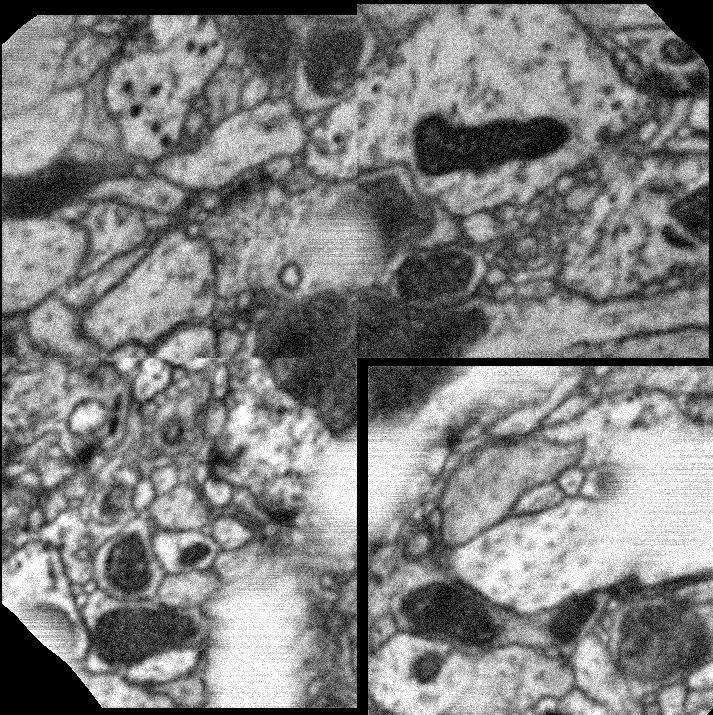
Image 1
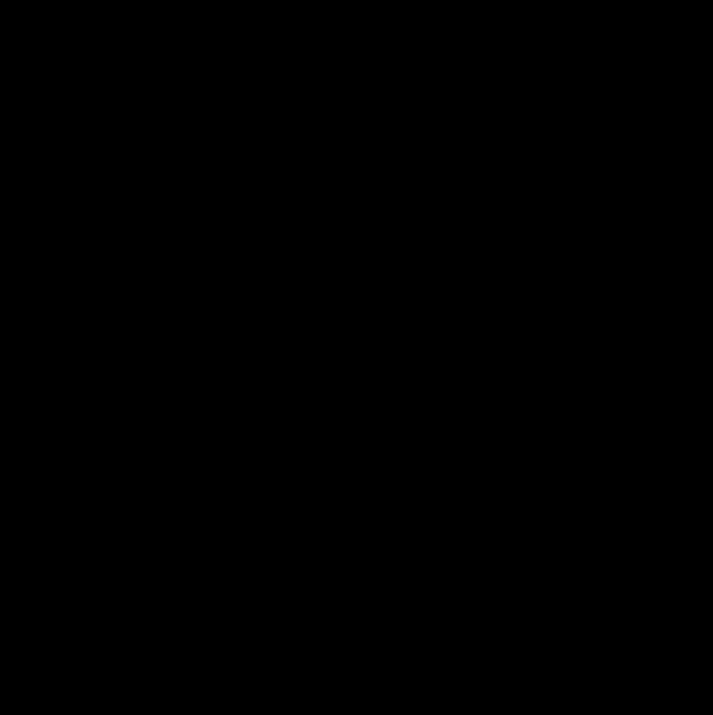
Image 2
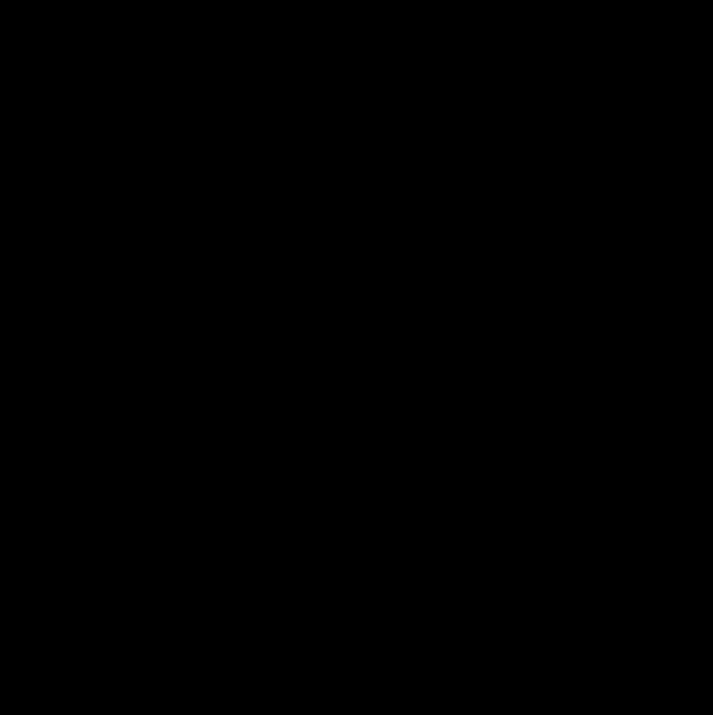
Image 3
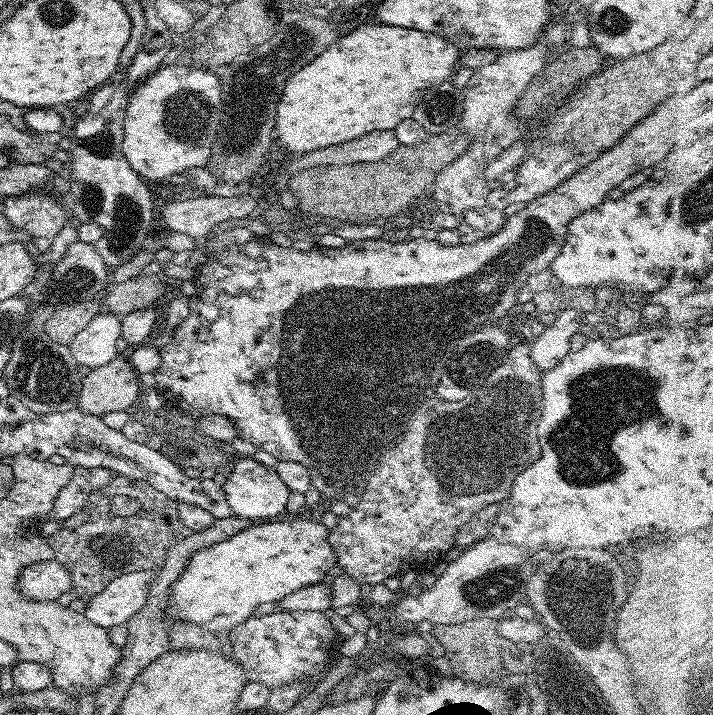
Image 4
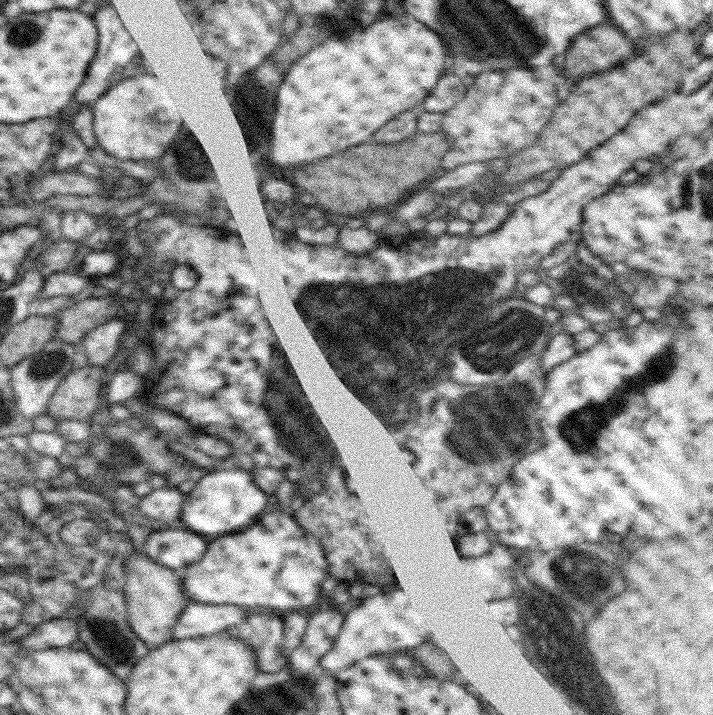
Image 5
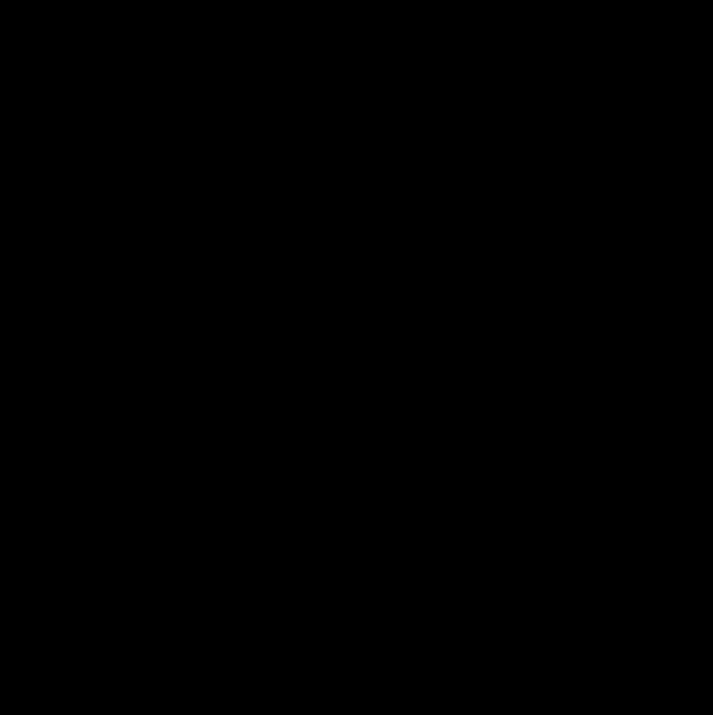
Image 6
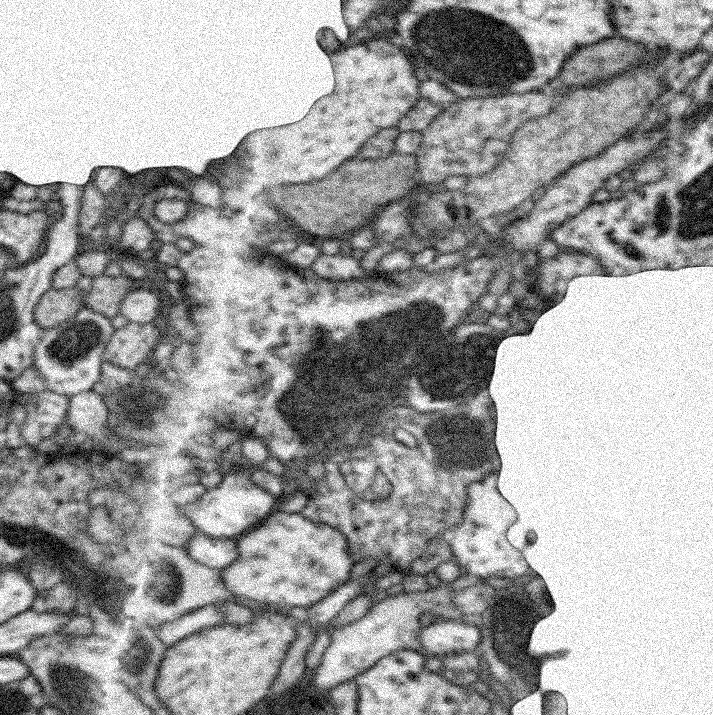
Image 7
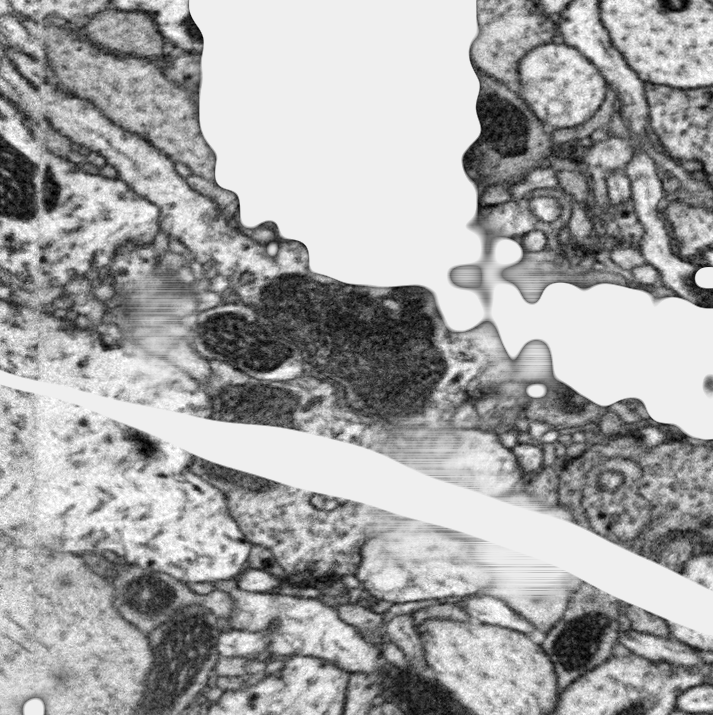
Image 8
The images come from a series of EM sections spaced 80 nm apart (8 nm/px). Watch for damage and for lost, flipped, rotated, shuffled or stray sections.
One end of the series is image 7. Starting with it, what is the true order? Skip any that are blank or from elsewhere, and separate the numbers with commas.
7, 8, 5, 1, 4

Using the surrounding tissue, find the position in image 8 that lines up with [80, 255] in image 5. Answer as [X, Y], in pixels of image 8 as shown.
[615, 230]

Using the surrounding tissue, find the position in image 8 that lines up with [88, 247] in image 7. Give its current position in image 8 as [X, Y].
[631, 246]

